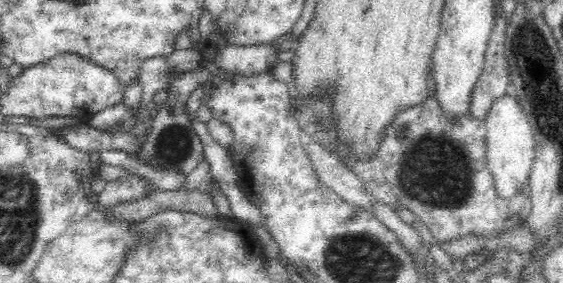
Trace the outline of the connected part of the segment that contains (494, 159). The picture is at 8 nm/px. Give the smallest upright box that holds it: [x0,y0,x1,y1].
[485,89,534,194]

